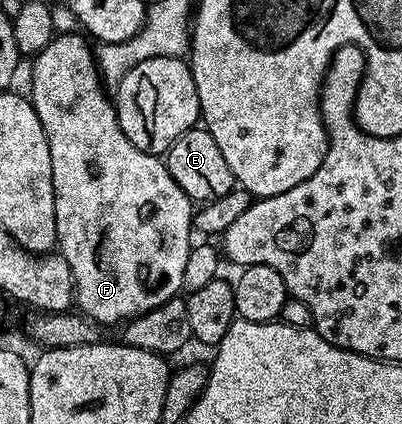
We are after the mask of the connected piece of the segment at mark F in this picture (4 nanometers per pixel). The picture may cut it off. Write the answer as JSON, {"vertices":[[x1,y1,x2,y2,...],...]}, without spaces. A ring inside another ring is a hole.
{"vertices":[[77,32,57,34,38,54,34,55,30,63,32,71,28,96,33,103,33,109,40,118,45,138,48,139,49,154,52,155,53,206,56,216,56,235,58,236,56,249,64,259,68,259,68,267,74,280,77,312,92,318,100,327,118,324,121,326,134,317,140,316,141,313,152,311,152,307,160,307,160,303,168,303,168,299,179,296,184,279,184,266,188,264,188,255,192,248,190,233,192,234,194,203,180,189,179,184,172,179,165,162,159,156,140,151,124,135,123,129,119,125,117,108,111,100,108,101,104,93,101,74,94,63,93,50,79,35,81,34]]}

